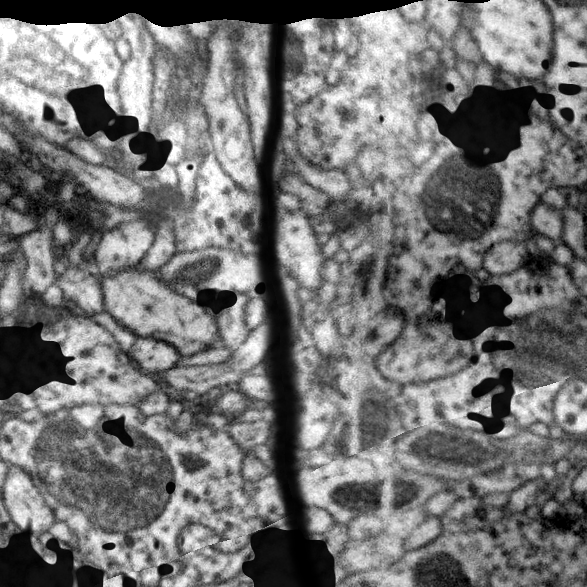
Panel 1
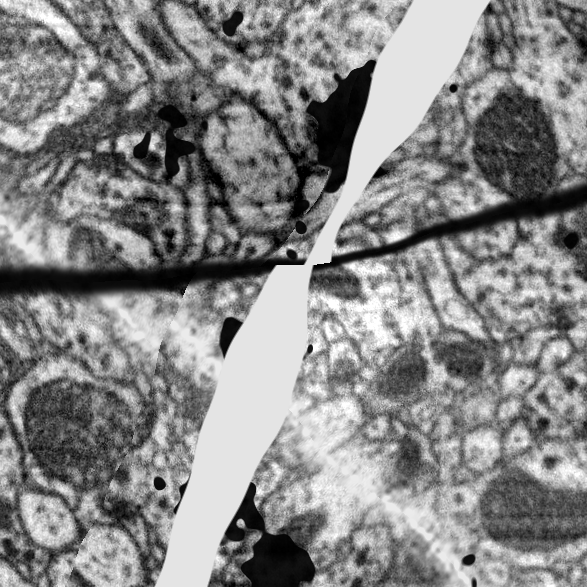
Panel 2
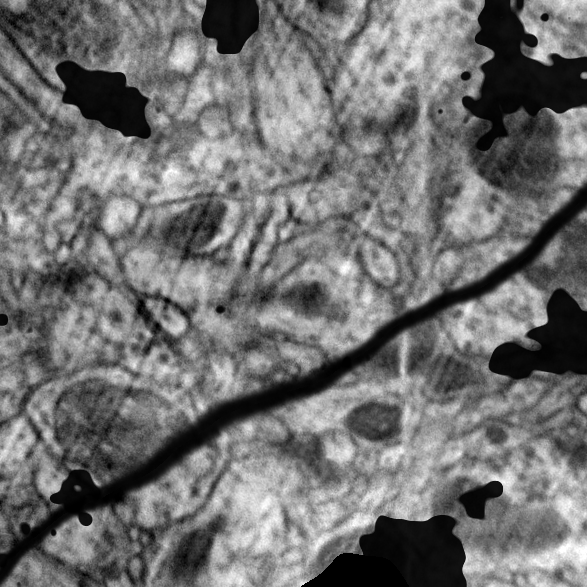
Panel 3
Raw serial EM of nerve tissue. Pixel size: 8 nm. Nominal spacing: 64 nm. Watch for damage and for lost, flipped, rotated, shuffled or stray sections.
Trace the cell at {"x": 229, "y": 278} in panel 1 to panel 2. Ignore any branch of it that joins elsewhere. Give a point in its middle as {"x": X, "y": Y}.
{"x": 111, "y": 259}

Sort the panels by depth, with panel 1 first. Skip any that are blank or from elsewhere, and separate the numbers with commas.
1, 3, 2

